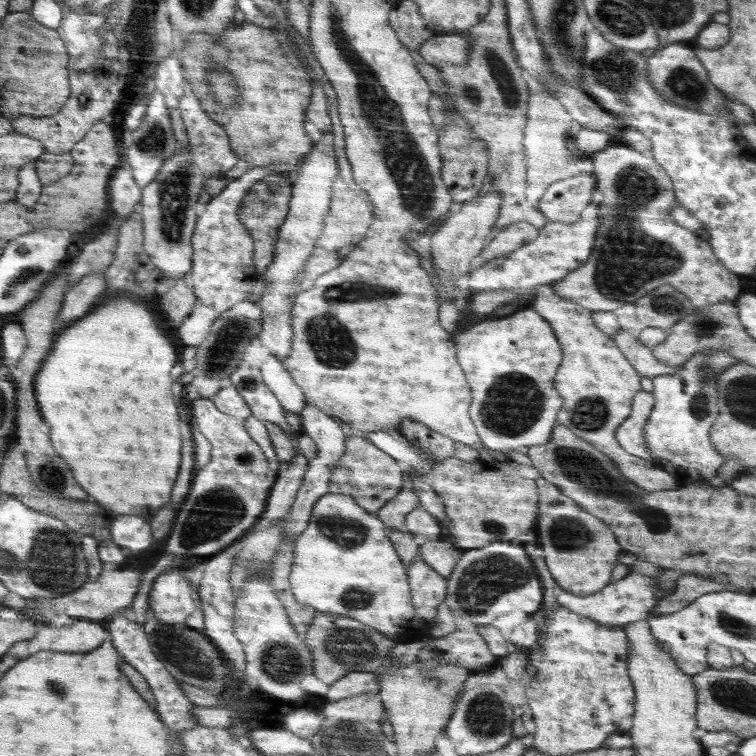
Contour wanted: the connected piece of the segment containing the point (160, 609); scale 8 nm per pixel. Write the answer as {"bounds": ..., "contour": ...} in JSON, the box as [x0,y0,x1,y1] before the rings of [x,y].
{"bounds":[149,567,198,623],"contour":[[[173,567],[156,578],[149,592],[149,608],[158,622],[184,623],[198,607],[197,590],[184,578],[184,568]]]}

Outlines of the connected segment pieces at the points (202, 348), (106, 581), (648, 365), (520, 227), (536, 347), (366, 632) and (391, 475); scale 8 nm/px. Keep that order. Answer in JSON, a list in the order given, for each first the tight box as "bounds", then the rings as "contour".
[{"bounds":[180,308,262,399],"contour":[[[230,308],[223,313],[210,326],[208,338],[194,348],[188,372],[184,372],[180,378],[182,386],[195,391],[201,398],[212,399],[221,390],[218,380],[231,377],[244,358],[247,343],[255,341],[260,330],[262,330],[262,317],[246,318],[242,316],[242,308]]]},{"bounds":[50,565,145,623],"contour":[[[131,565],[130,568],[116,568],[115,570],[103,570],[98,579],[87,581],[82,587],[67,595],[51,599],[50,608],[56,610],[58,614],[67,614],[73,619],[83,619],[86,621],[106,623],[114,614],[118,614],[122,608],[131,606],[140,575],[144,574],[145,566]]]},{"bounds":[612,328,678,378],"contour":[[[620,328],[620,332],[612,338],[616,346],[626,356],[626,360],[636,368],[636,373],[640,377],[652,378],[661,375],[674,375],[678,371],[678,367],[664,365],[658,362],[652,349],[644,346],[638,338],[634,338],[628,330]]]},{"bounds":[471,221,538,268],"contour":[[[520,221],[510,224],[504,229],[500,229],[490,243],[486,245],[474,260],[471,261],[471,268],[480,268],[484,266],[488,260],[498,258],[499,256],[506,256],[518,247],[534,240],[538,236],[538,229],[532,226],[530,222]]]},{"bounds":[453,305,563,455],"contour":[[[529,305],[512,315],[498,319],[484,319],[453,336],[456,357],[465,380],[471,389],[469,416],[482,445],[490,451],[507,455],[528,447],[549,442],[552,429],[558,424],[557,413],[563,407],[562,398],[555,390],[555,377],[563,359],[563,352],[550,323]]]},{"bounds":[304,612,399,685],"contour":[[[322,612],[315,614],[304,641],[313,657],[313,674],[327,685],[334,684],[350,672],[373,672],[380,668],[380,664],[399,642],[353,618]]]},{"bounds":[328,433,405,514],"contour":[[[353,433],[345,441],[345,452],[332,472],[328,492],[350,495],[361,508],[364,508],[364,511],[375,514],[402,490],[405,472],[403,464],[386,455],[366,438]]]}]

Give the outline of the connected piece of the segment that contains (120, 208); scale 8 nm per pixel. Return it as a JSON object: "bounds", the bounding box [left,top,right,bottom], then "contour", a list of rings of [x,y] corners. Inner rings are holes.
{"bounds":[110,166,142,219],"contour":[[[128,166],[118,168],[110,180],[110,208],[116,212],[113,216],[126,219],[132,212],[138,212],[141,196],[142,190],[134,182],[132,170]]]}

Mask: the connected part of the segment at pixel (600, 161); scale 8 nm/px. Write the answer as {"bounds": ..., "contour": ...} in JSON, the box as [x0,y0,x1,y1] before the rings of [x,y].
{"bounds":[554,142,742,312],"contour":[[[612,142],[604,150],[593,155],[593,168],[598,181],[598,190],[602,199],[598,203],[600,225],[596,231],[596,239],[588,260],[573,270],[563,280],[554,282],[554,293],[560,297],[574,301],[588,310],[608,312],[610,300],[618,300],[622,304],[635,303],[660,286],[672,286],[690,298],[696,307],[703,307],[722,301],[735,302],[742,292],[739,276],[730,272],[720,264],[713,253],[711,244],[695,231],[680,226],[672,217],[670,210],[678,206],[674,198],[674,187],[670,177],[660,167],[650,152],[638,150],[620,142]]]}

